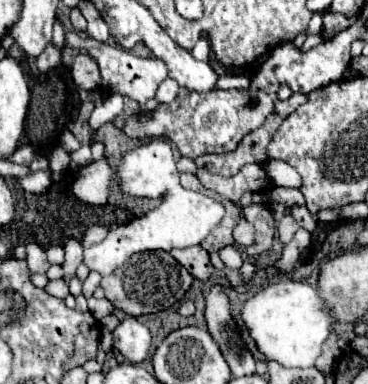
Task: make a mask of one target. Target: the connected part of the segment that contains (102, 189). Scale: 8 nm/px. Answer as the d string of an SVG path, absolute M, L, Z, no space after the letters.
M108 159L92 161L90 165L86 165L76 175L72 191L84 203L104 205L106 199L108 199L110 181L112 181L112 167L110 167Z

